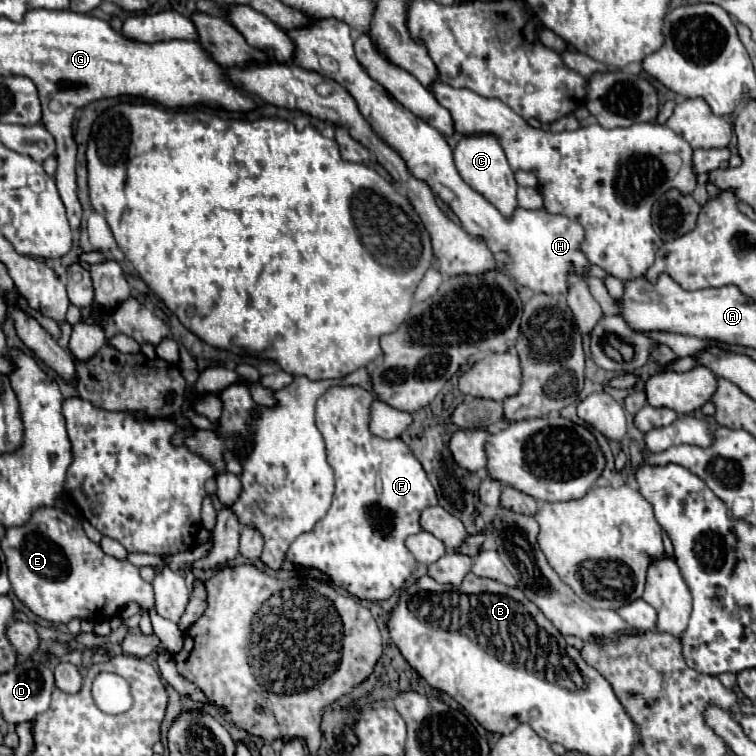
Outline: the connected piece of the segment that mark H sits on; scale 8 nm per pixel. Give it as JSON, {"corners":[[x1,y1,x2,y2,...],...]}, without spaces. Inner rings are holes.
{"corners":[[319,19,309,27,289,31,289,35,297,45,293,63,301,65,303,69,317,71,329,79,335,79,341,87,345,87,355,97,359,111,371,123,373,131,405,159,407,167,417,179,423,179,433,189,433,193,439,195,453,209,467,233,487,239,489,249,509,269,509,275,519,285,549,295,565,293,569,271,585,275,585,267,589,265,589,261,581,251,583,227,563,215,545,213,545,209,527,211,519,207,511,219,505,219,483,195,473,191,461,179,461,175,455,169,453,151,445,137,435,127,431,127,429,123,413,115,409,109,405,109,397,99,393,99,387,93,383,85,369,77,365,67,355,57,351,27,347,23,341,23,337,19],[321,57,335,59,339,69,335,73,325,73,319,65]]}

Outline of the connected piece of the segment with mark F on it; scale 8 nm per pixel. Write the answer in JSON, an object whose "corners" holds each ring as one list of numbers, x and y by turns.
{"corners":[[357,385,351,387,331,387,317,401,317,427,323,433,327,445,327,461,333,461,335,471,335,493,333,503,323,519,319,519,313,531,299,535,289,547,285,559,287,565,303,565,325,571,335,587,345,589,347,593,367,599,367,601,385,601,397,593,405,581,417,569,417,561,411,551,405,547,405,539,421,531,421,511,437,505,437,493,429,483,425,469,413,455,411,447,403,439,381,439,371,433,371,403,375,401,373,393]]}

